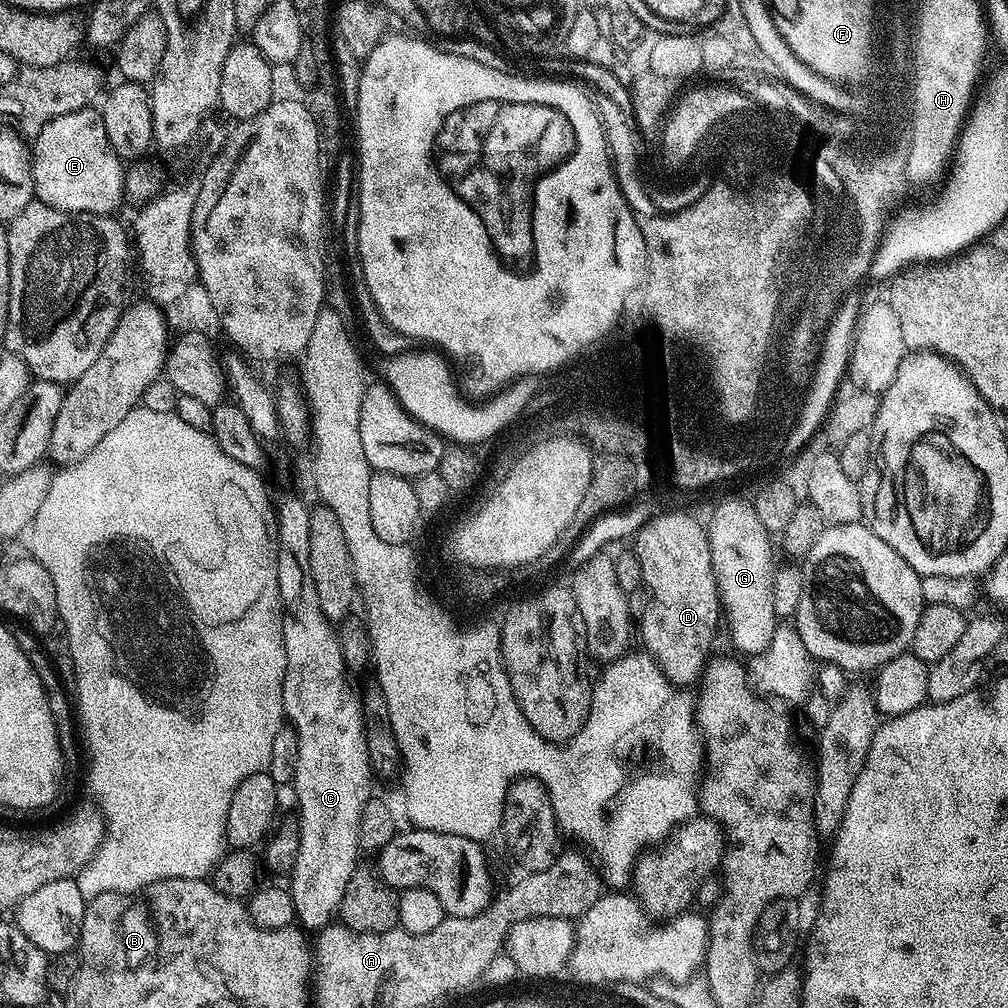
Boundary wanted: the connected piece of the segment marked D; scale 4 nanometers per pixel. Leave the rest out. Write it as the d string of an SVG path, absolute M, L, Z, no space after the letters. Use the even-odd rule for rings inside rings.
M665 511L642 525L634 536L634 542L636 542L634 551L638 558L638 566L642 566L643 587L648 589L646 614L638 618L640 636L645 644L643 647L674 684L695 685L703 673L704 665L710 659L708 650L716 634L716 623L719 620L721 623L722 620L720 590L716 586L707 527L684 512Z

